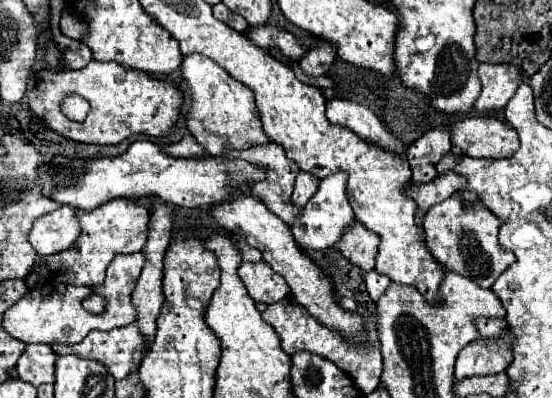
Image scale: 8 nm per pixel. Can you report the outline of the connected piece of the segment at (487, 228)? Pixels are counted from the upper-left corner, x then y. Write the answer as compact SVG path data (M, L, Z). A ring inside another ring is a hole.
M454 194L432 206L424 214L422 226L432 256L448 270L474 280L480 288L492 288L494 280L514 262L514 254L502 250L498 244L498 218L492 218L488 210L466 210L462 206L462 194Z

